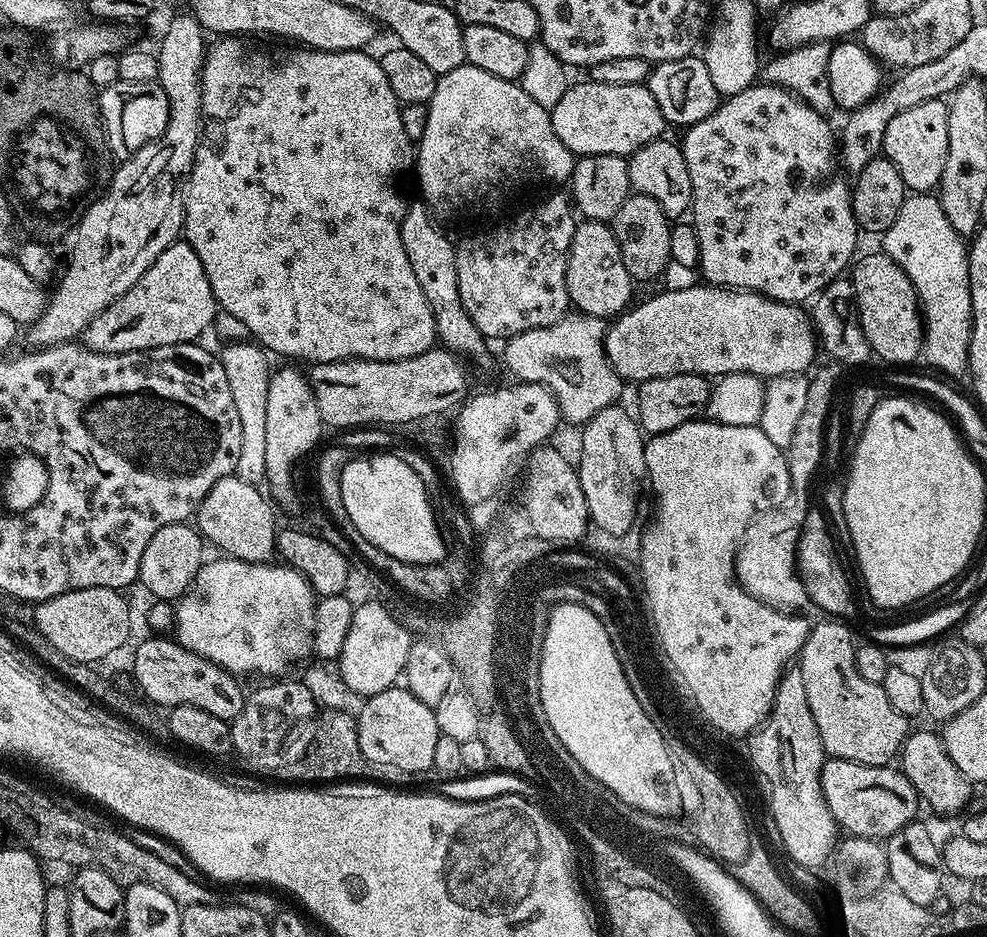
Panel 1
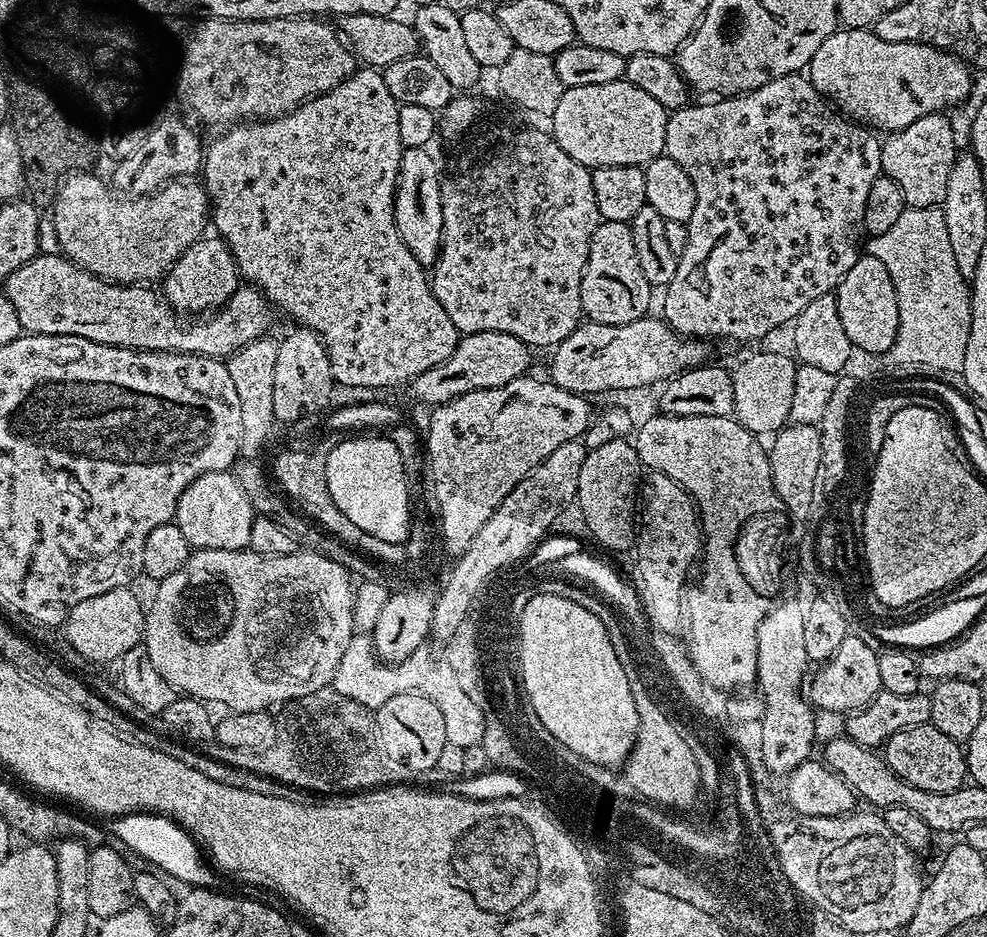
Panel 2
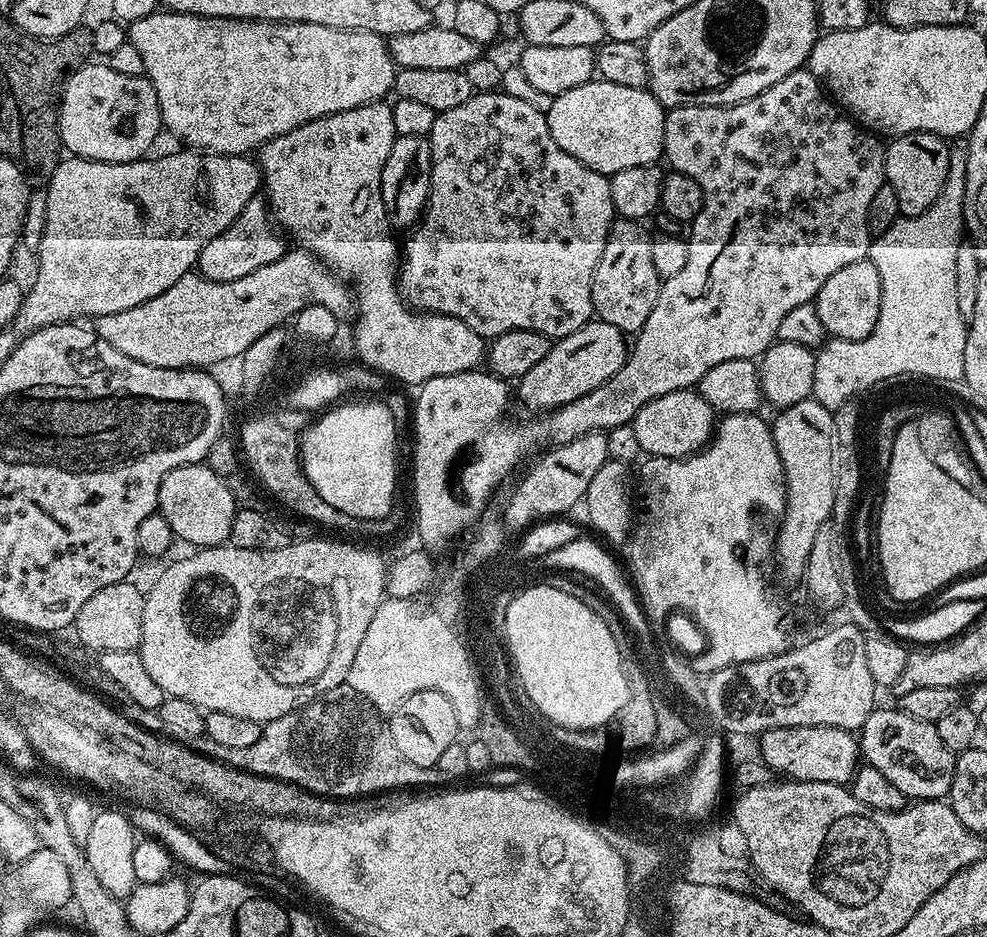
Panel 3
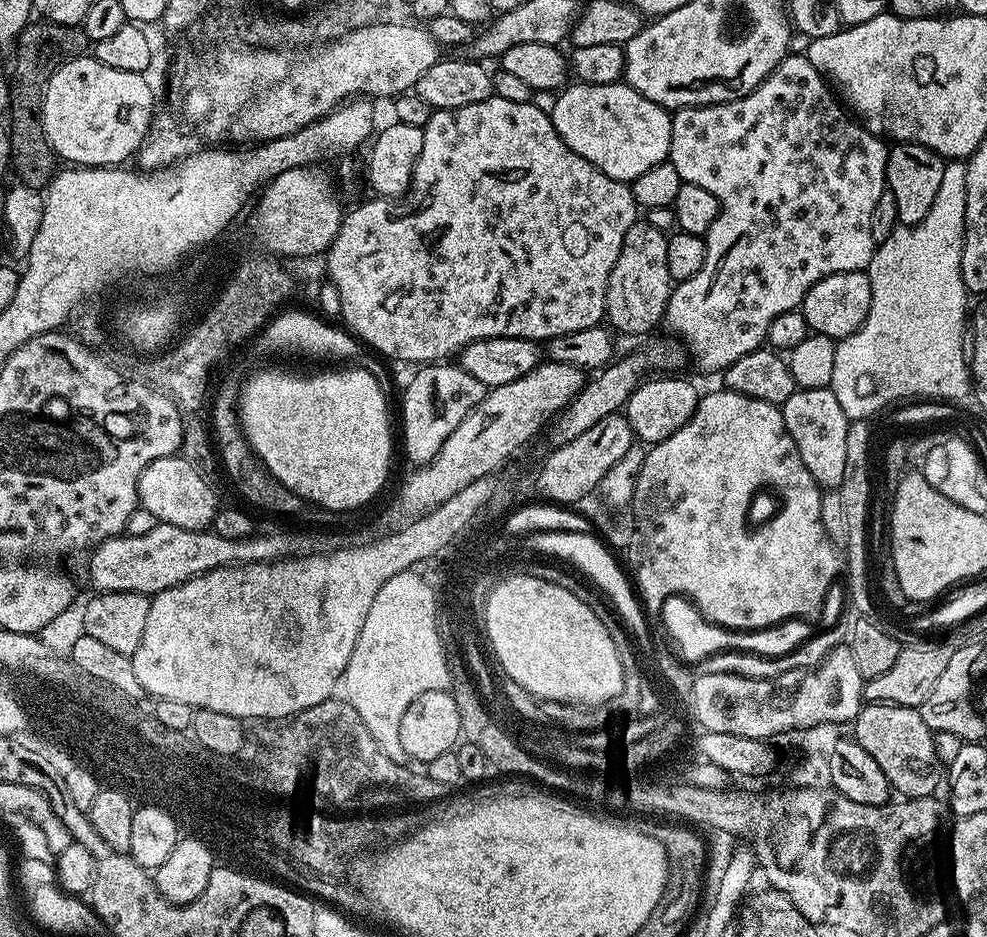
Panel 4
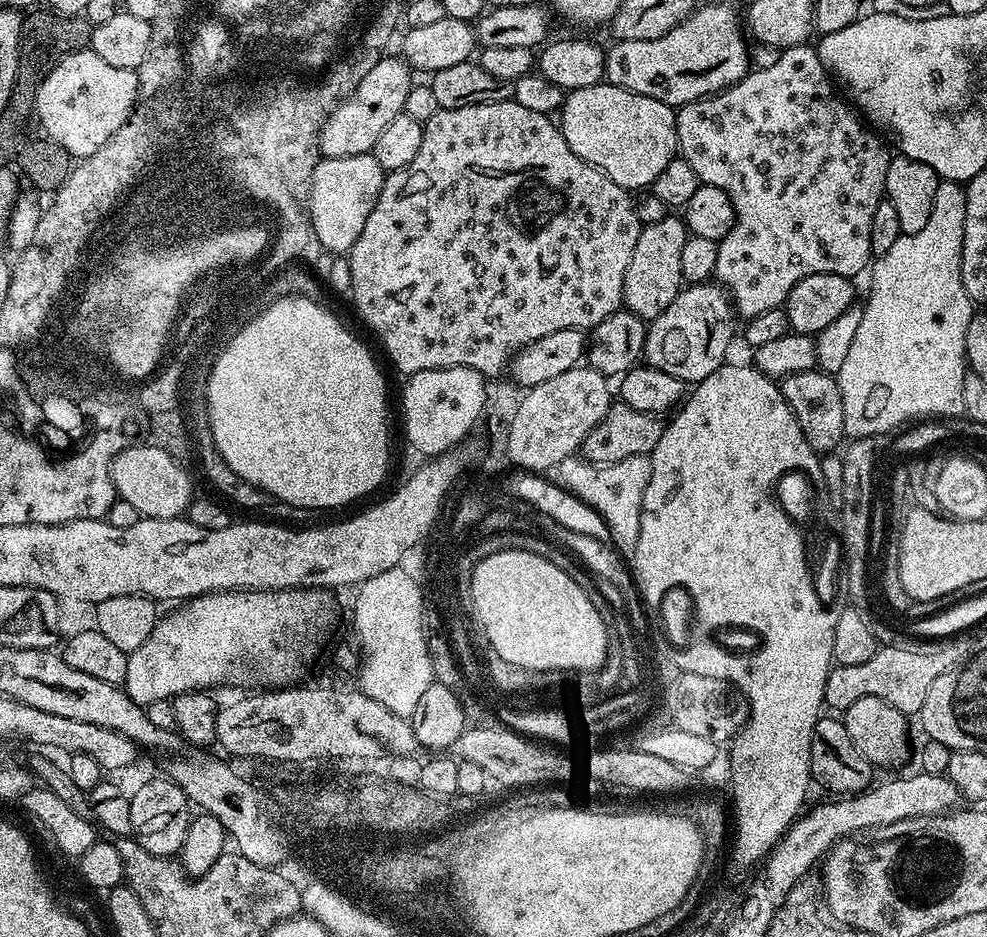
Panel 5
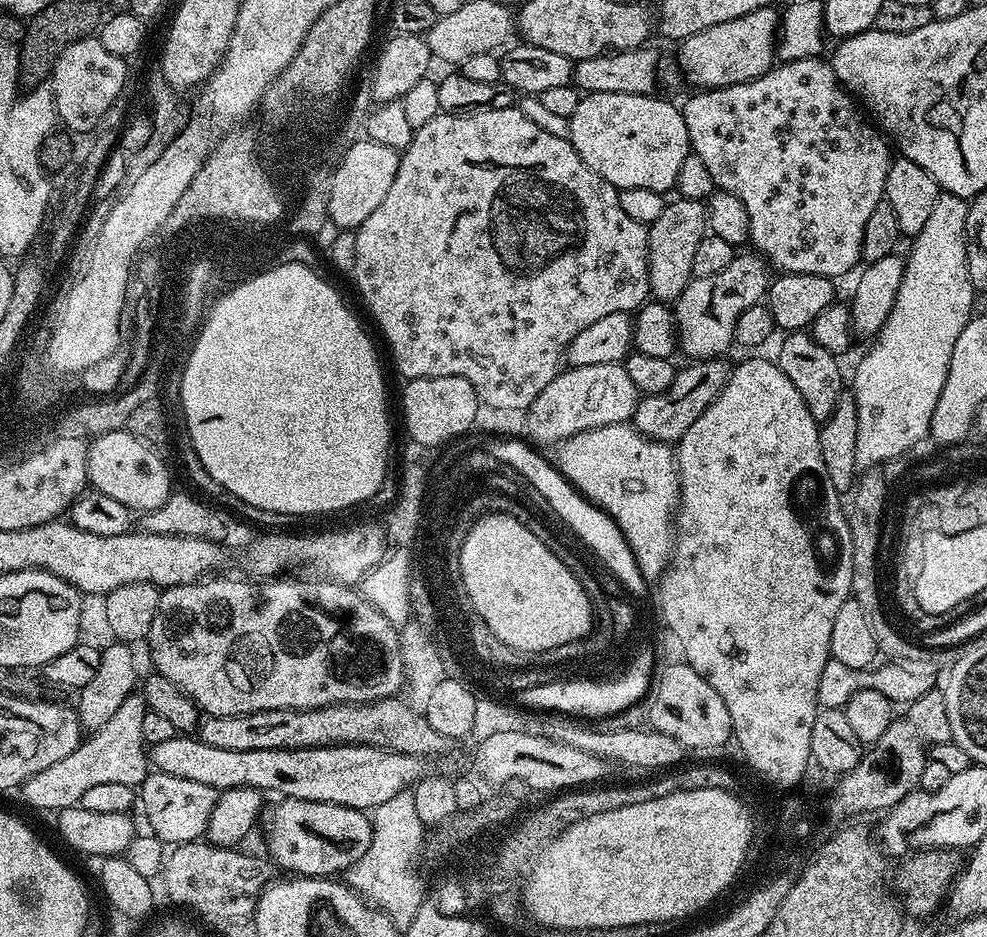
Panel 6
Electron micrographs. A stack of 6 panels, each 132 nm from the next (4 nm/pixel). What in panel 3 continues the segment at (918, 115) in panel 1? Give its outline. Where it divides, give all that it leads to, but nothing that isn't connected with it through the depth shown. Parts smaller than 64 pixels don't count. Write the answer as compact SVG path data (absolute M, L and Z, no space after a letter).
M907 132L904 136L895 137L885 147L884 179L898 194L901 217L917 216L930 210L938 194L942 194L950 166L948 146L949 141L943 136L929 132Z

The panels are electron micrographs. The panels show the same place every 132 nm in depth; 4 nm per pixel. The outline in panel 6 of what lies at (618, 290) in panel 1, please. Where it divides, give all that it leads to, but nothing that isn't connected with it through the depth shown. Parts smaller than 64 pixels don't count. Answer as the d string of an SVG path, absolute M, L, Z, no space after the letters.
M673 199L674 202L665 203L658 222L647 225L648 230L648 290L657 301L674 302L684 292L684 287L693 279L694 253L698 242L706 234L706 208L698 200Z

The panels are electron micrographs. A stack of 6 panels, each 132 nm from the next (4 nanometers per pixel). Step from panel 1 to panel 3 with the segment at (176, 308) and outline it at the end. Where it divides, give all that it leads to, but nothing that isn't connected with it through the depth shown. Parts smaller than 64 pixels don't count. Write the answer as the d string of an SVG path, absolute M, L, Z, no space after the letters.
M260 198L251 200L229 228L202 246L198 261L199 275L214 282L234 282L238 278L246 278L246 274L258 270L258 266L278 262L278 258L284 256L286 245L283 239L285 237L278 231L267 203Z

